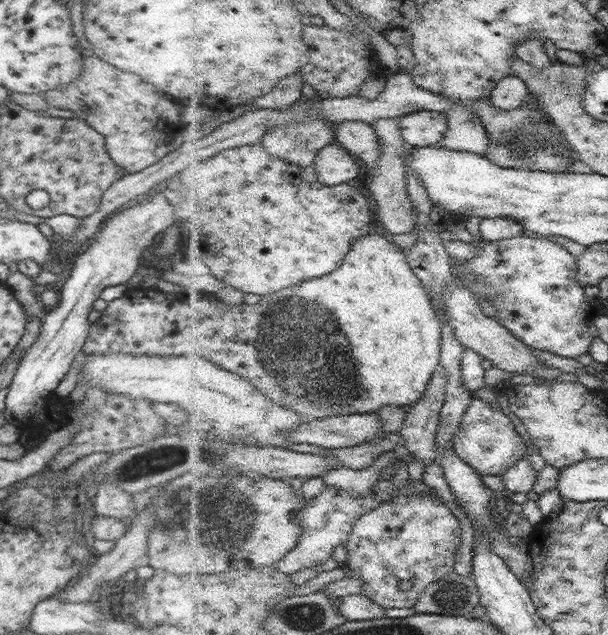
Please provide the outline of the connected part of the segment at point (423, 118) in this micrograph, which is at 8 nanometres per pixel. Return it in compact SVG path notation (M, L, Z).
M422 110L403 116L402 131L412 145L425 148L444 143L449 131L449 117L441 111Z

